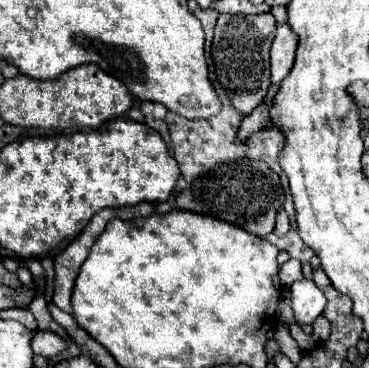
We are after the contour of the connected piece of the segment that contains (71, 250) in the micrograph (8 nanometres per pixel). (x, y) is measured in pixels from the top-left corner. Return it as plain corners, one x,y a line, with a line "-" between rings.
142,202
136,206
129,207
129,209
118,208
118,210
116,210
116,208
108,208
108,210
100,210
100,212
92,218
92,222
88,222
88,226
84,228
84,232
82,232
78,238
74,238
74,240
64,248
64,252
60,252
60,254
54,256
54,268
56,268
56,276
54,276
54,296
52,296
54,304
56,304
60,310
72,314
72,302
70,302
70,298
72,298
72,288
74,288
74,280
76,280
76,276
78,276
78,270
80,270
80,266
84,264
84,260
88,258
92,244
94,244
96,238
104,232
106,224
108,224
112,218
118,216
120,220
128,220
128,218
130,220
140,216
150,216
150,214
154,214
154,203
148,202

